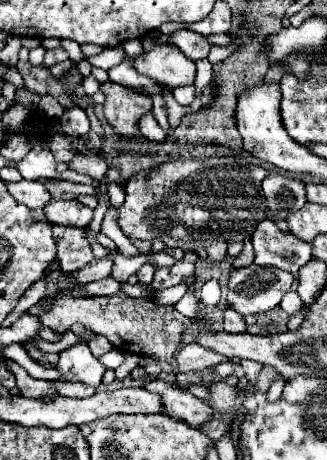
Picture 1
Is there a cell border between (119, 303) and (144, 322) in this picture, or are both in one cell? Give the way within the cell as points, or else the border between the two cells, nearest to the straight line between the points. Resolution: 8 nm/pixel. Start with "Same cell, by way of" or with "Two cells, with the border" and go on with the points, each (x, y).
Same cell, by way of (132, 314)

